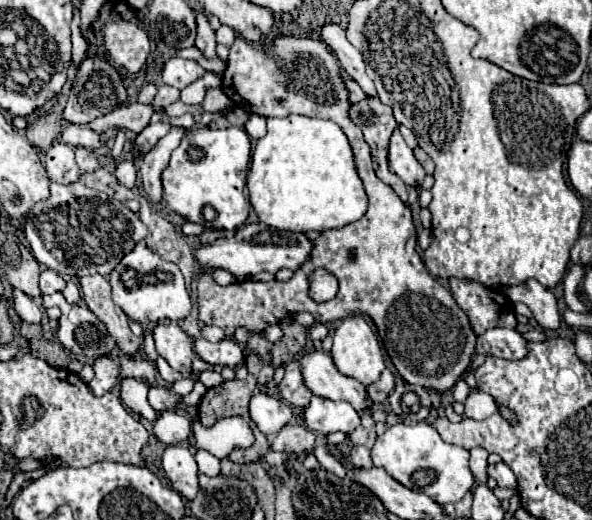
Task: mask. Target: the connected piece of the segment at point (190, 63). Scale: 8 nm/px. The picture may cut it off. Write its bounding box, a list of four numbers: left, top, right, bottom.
[162,56,206,88]

